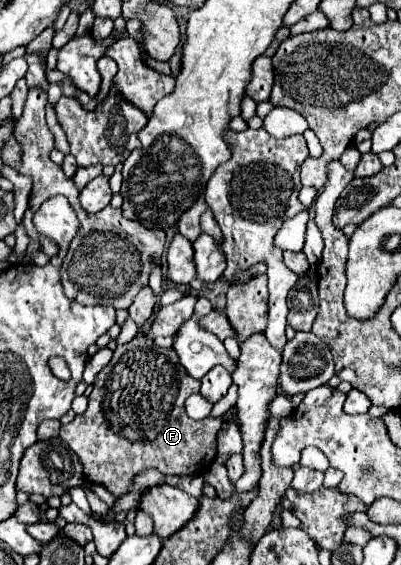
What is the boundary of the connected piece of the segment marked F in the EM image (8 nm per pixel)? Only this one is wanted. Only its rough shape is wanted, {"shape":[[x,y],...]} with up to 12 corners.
{"shape":[[136,336],[62,426],[116,498],[144,468],[204,474],[222,418],[174,350]]}

